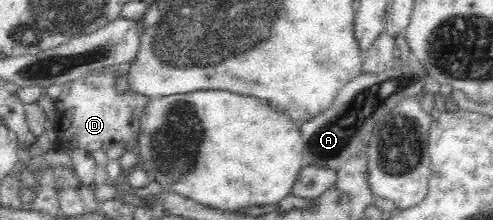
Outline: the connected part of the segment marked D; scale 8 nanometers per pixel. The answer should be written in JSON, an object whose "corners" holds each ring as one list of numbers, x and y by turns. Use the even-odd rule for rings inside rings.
{"corners":[[129,63,119,67,106,67,105,70,88,74,80,79,61,85,61,94,55,101,57,108,53,129,57,140,61,140,65,150,87,151,108,150,124,140,128,148,139,136,139,116,149,98,131,90,120,95,114,89,114,76,125,75]]}

